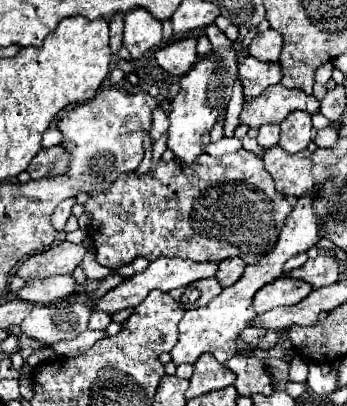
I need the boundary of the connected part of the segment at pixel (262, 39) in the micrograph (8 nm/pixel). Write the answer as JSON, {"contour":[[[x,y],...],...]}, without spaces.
{"contour":[[[272,28],[258,34],[248,46],[248,54],[256,56],[262,62],[278,62],[280,52],[282,52],[282,36]]]}

